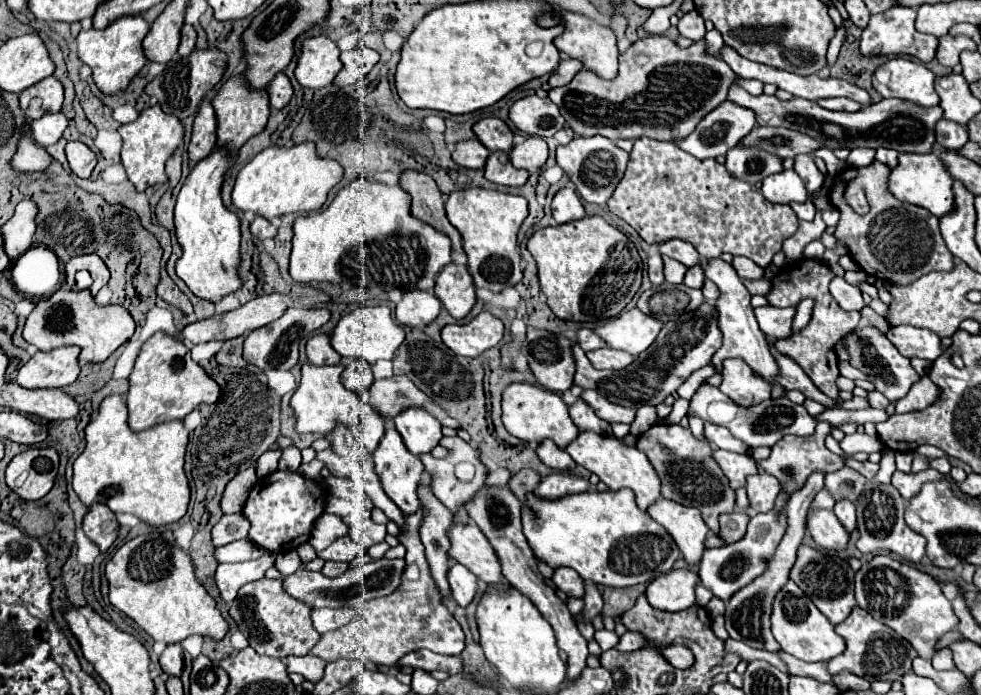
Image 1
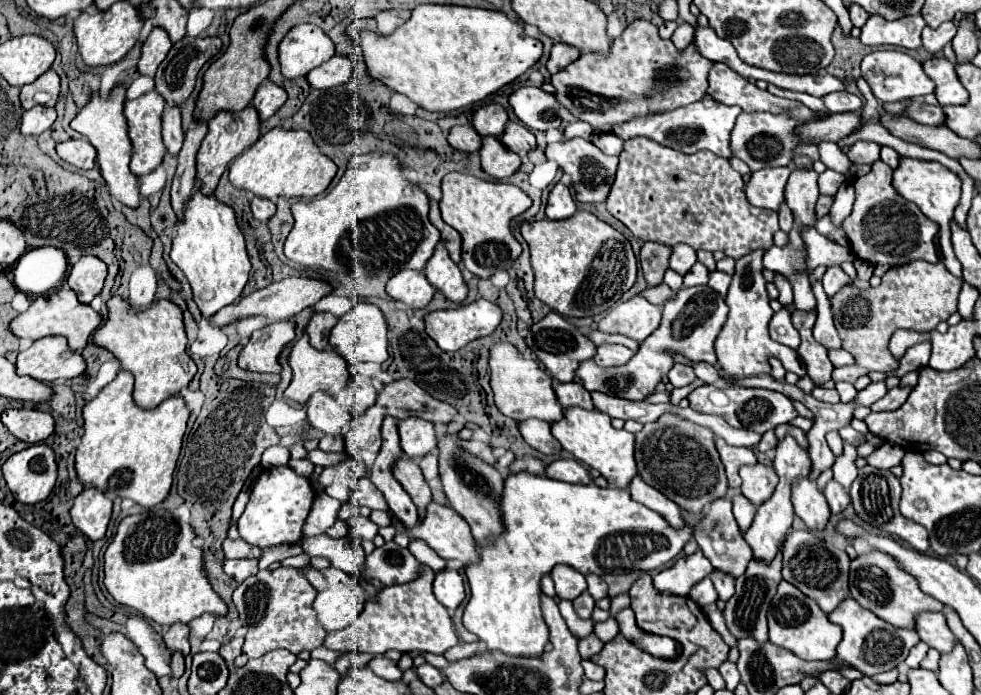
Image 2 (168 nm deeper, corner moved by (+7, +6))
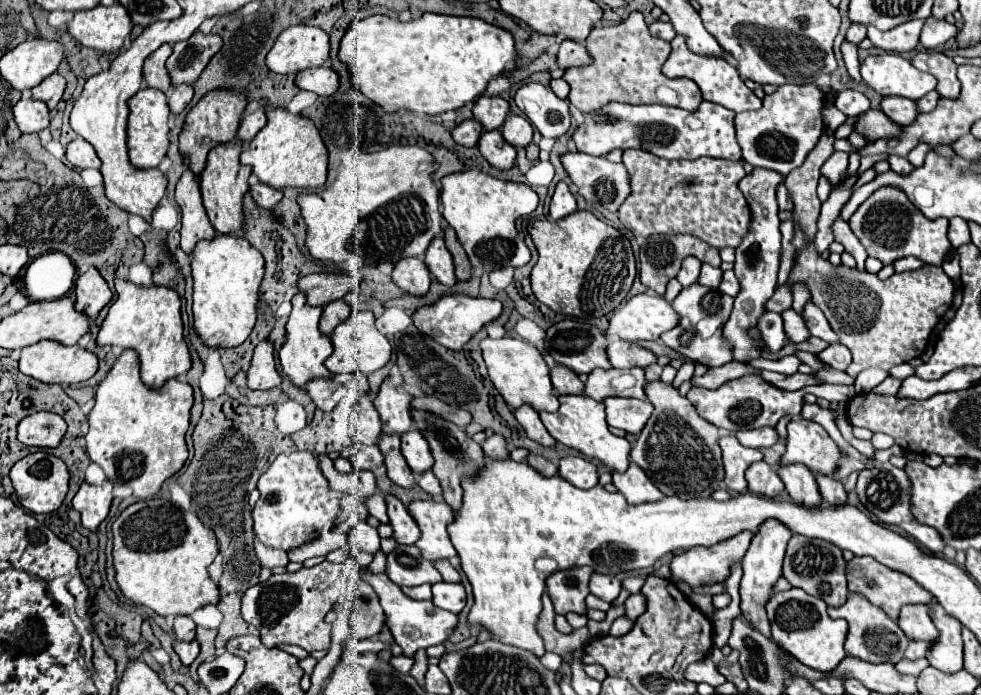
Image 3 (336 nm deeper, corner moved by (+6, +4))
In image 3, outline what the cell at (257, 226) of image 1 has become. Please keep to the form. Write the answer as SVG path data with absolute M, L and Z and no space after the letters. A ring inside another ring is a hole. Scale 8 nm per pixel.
M257 183L257 185L251 187L251 195L253 195L255 203L261 205L263 209L273 209L281 201L283 191L281 189L273 189L273 187L265 185L265 183Z

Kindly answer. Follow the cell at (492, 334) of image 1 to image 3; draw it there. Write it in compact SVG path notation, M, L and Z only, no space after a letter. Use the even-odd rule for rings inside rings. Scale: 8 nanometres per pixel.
M453 293L453 295L445 295L445 297L439 297L437 303L433 305L425 305L425 307L419 307L415 313L413 313L413 323L415 327L433 337L437 343L453 349L453 351L461 351L463 345L489 321L497 319L501 315L501 303L495 301L495 299L483 299L483 297L467 297L467 295L461 295L461 293Z

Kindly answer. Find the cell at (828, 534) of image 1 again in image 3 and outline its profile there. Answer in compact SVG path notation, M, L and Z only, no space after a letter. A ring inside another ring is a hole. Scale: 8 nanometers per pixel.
M779 463L777 473L785 483L789 497L795 503L801 503L805 507L817 507L821 503L821 495L815 483L815 473L809 467L799 463L791 463L791 465Z

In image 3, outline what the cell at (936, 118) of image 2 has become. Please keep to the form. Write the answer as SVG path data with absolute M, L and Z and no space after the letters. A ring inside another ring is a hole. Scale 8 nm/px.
M883 97L879 109L885 111L885 115L897 125L909 125L917 117L915 101L905 97Z

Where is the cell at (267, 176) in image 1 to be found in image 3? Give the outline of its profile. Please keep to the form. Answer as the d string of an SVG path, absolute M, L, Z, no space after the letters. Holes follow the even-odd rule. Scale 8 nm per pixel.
M285 107L267 111L267 125L249 145L245 145L241 151L241 163L253 165L253 173L259 177L259 181L275 189L315 189L321 187L327 179L327 149L321 141L319 129L313 125L313 121L309 121L309 117L293 115Z

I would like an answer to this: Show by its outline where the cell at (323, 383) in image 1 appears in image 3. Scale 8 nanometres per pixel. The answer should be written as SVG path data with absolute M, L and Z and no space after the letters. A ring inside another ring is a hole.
M301 291L291 299L291 303L293 303L293 311L291 311L287 327L285 327L287 335L279 349L279 359L281 359L283 371L291 377L291 381L297 387L305 389L305 383L313 377L333 377L325 367L325 359L333 353L333 343L331 343L331 337L327 337L319 331L319 317L323 313L323 307L307 305L305 293L301 293Z

